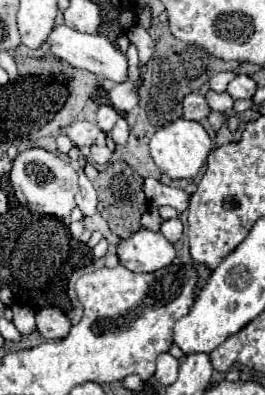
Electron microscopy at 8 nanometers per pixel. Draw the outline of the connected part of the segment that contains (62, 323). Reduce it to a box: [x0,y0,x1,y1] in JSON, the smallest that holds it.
[37,307,71,339]

